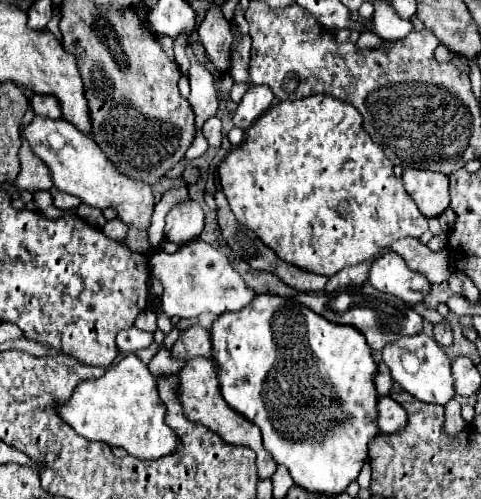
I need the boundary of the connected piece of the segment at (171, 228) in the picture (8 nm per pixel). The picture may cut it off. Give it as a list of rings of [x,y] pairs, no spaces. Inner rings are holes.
[[[197,203],[173,207],[165,219],[165,239],[177,245],[195,241],[203,231],[203,211]]]

